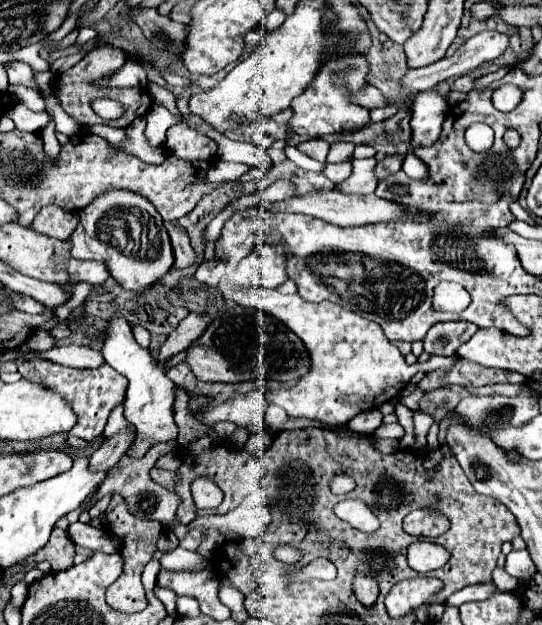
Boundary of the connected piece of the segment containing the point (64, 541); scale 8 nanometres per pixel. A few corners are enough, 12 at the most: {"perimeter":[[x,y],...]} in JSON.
{"perimeter":[[62,529],[26,563],[52,557],[52,569],[74,565],[74,543]]}

